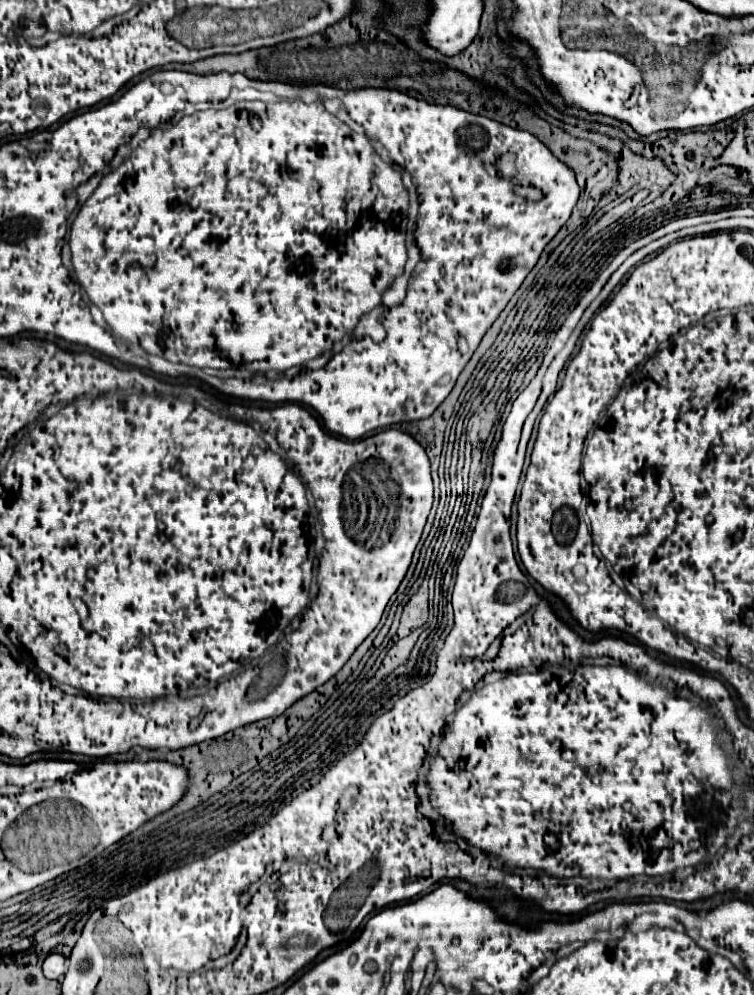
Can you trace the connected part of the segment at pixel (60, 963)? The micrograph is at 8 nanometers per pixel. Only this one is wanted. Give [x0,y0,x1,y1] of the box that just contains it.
[43,953,65,979]

